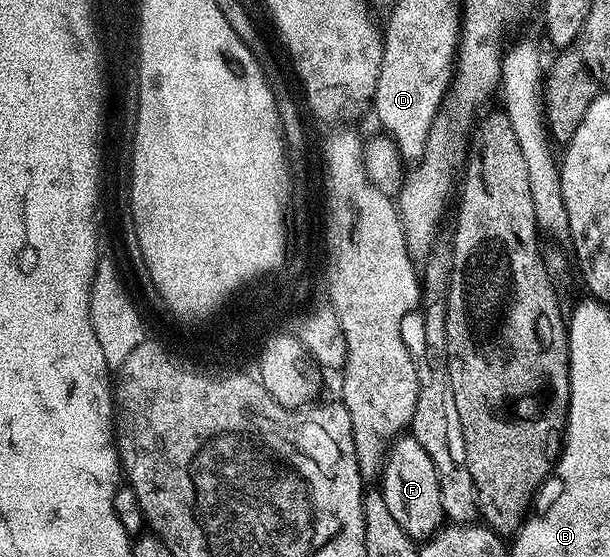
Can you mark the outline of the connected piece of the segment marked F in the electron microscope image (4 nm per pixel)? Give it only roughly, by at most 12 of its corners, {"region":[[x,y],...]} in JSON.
{"region":[[402,436],[379,478],[407,536],[428,540],[446,517],[427,448]]}

